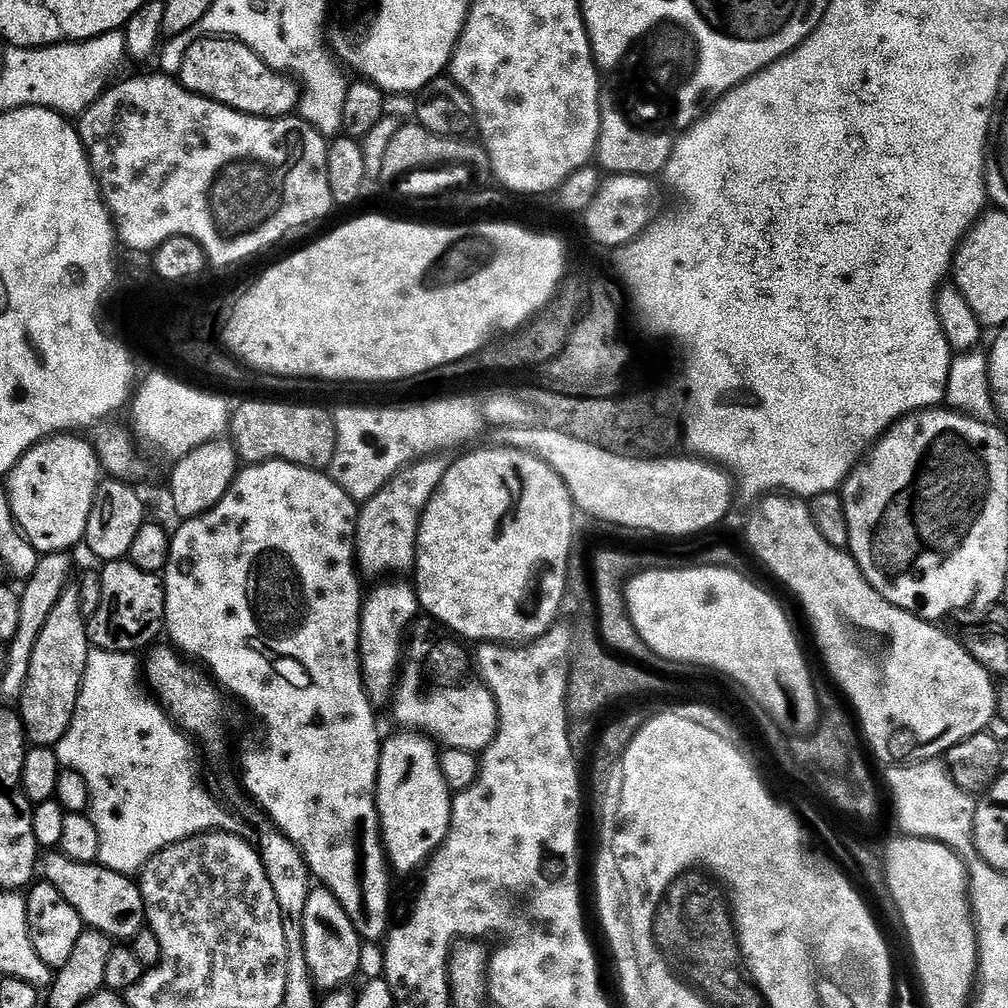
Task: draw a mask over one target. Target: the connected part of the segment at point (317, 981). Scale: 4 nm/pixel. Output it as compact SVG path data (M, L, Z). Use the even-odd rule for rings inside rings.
M316 886L308 894L302 922L304 948L309 973L315 989L321 992L333 992L341 989L350 978L357 977L360 968L361 933L347 910L340 904L330 889Z

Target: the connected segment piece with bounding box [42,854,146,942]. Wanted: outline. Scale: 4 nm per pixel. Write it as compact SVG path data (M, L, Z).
M52 854L48 865L43 865L43 875L78 910L89 929L103 933L116 942L131 941L146 927L144 914L144 895L140 892L139 883L131 875L115 872L97 862L83 864L68 860L63 854Z

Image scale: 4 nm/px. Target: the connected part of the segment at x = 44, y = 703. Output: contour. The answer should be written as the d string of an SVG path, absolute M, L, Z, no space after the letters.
M69 583L62 590L38 642L34 646L34 658L30 658L30 674L26 678L24 694L18 701L18 715L24 721L27 739L33 745L51 748L66 734L78 706L78 694L86 670L90 641L86 618L80 605L79 583Z

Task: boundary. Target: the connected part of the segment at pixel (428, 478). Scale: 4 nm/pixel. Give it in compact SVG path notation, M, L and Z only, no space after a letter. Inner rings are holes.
M433 454L401 468L382 491L363 501L356 518L354 547L359 571L365 577L386 578L391 574L408 574L415 569L420 519L424 517L424 508L432 501L442 478L448 473L450 460L446 457Z

